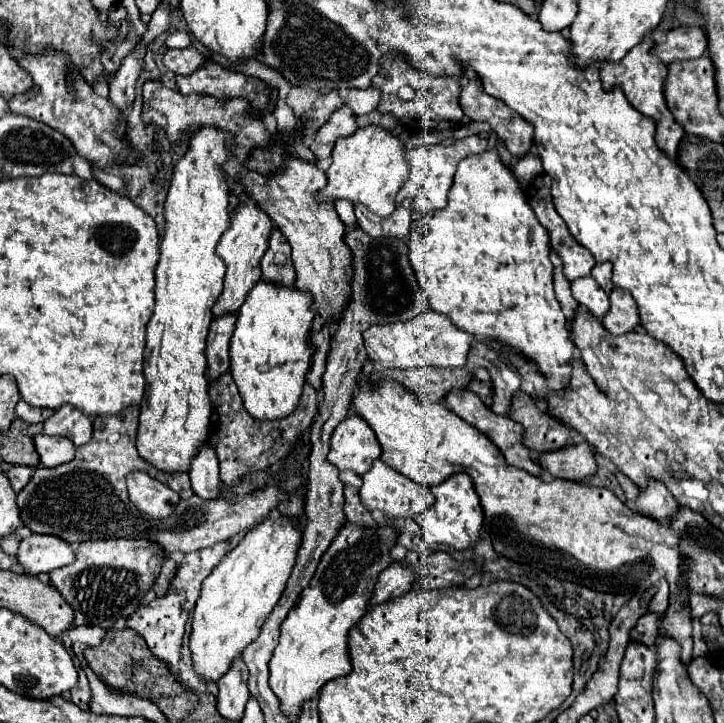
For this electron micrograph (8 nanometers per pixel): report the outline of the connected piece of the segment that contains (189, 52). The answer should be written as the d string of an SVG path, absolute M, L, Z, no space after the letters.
M187 46L183 50L167 50L163 56L163 64L167 70L171 70L173 74L191 74L193 70L197 70L199 66L203 66L203 56L201 52L197 52L195 46Z

